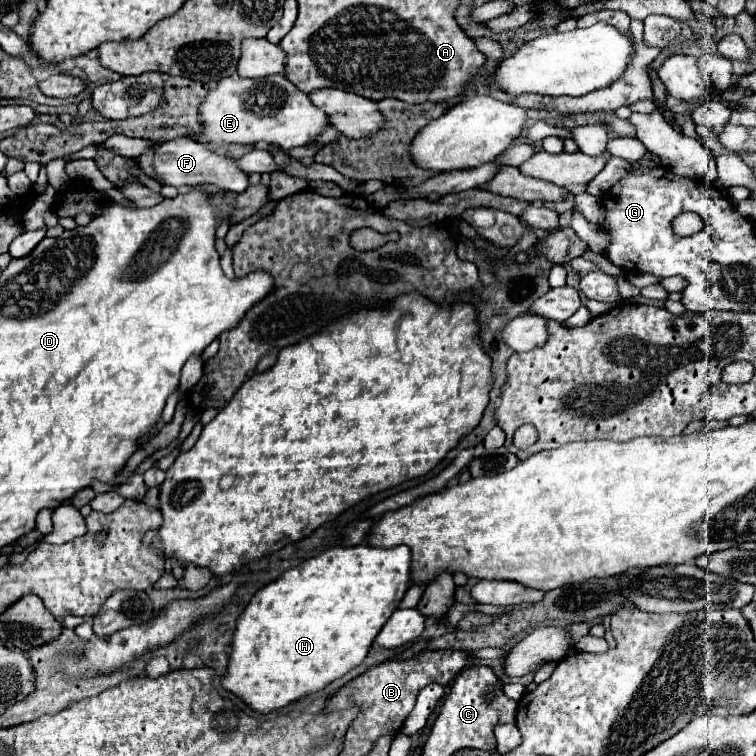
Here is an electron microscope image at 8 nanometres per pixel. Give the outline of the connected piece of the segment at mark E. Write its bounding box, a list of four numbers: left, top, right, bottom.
[192,74,330,150]

